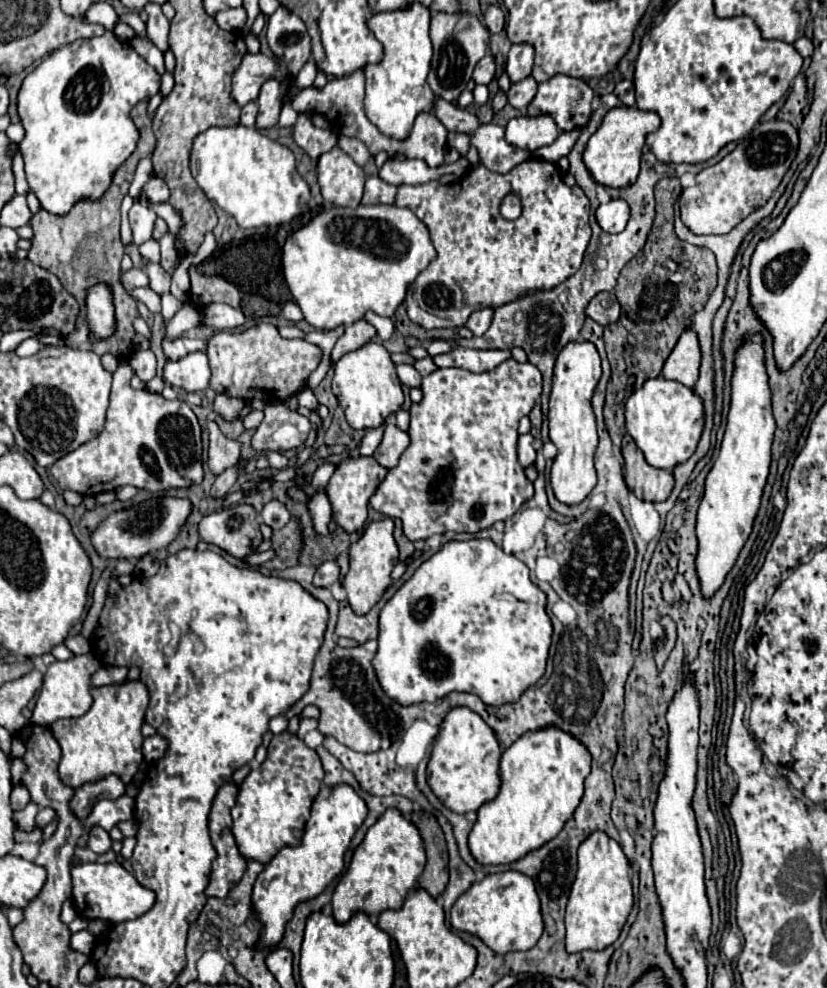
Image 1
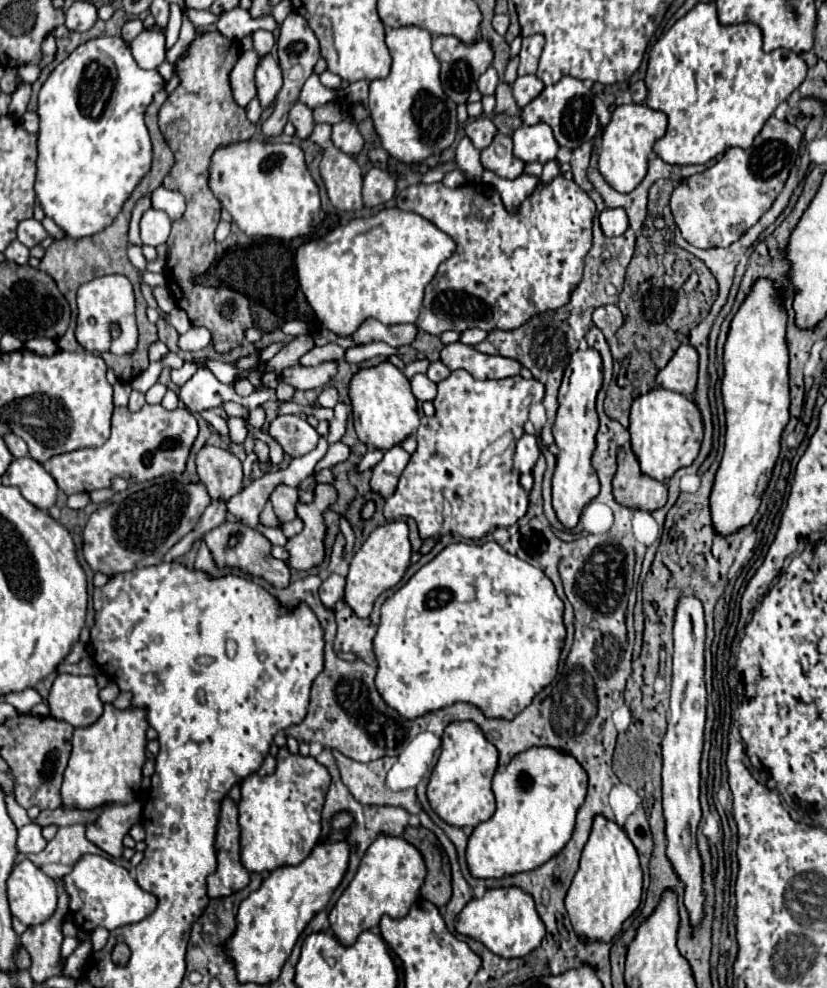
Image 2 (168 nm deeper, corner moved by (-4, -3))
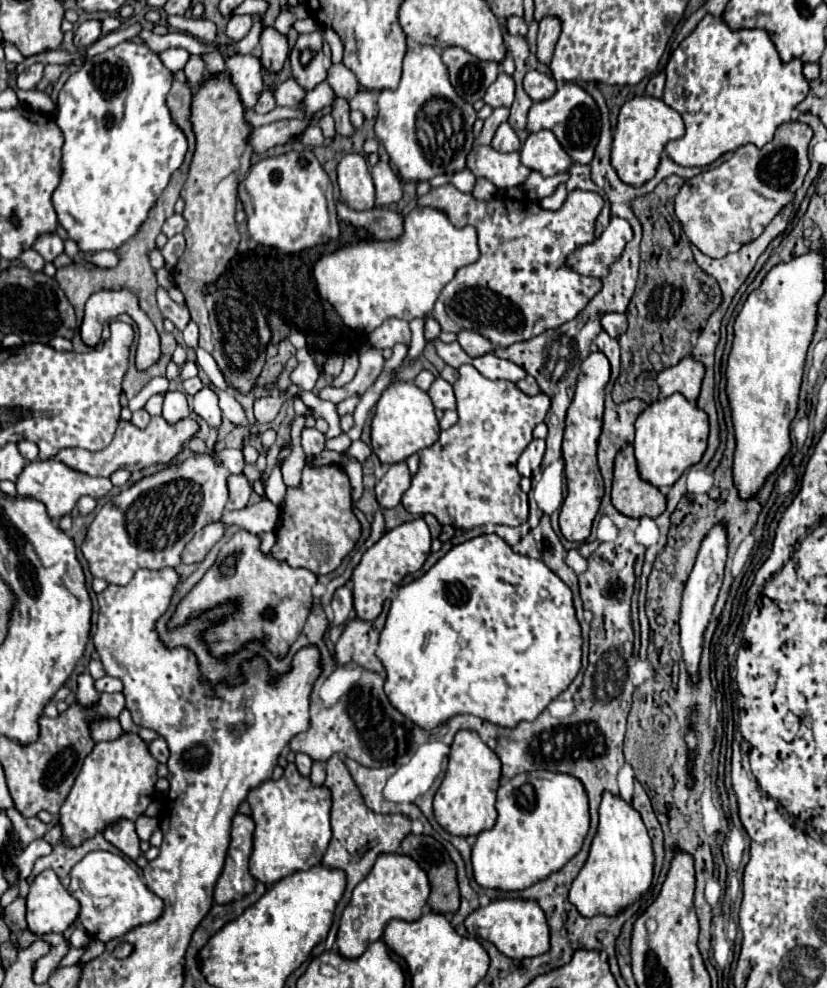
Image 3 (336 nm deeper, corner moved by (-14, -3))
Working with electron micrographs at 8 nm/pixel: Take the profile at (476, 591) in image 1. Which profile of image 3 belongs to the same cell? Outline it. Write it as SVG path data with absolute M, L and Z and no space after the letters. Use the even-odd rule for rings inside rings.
M480 535L476 539L470 539L466 543L452 547L420 579L416 579L408 585L402 585L398 589L398 593L390 605L386 627L380 635L380 645L376 649L376 655L380 657L380 661L388 673L386 683L384 683L384 691L386 691L388 699L400 713L404 713L404 717L408 717L422 729L434 729L436 725L444 723L446 719L450 719L452 715L458 715L458 713L470 713L470 715L482 717L490 723L502 725L502 727L516 727L520 721L534 721L548 707L548 703L554 697L558 697L578 675L580 657L582 657L582 635L580 635L580 625L578 625L574 605L572 605L572 593L570 593L568 585L556 573L552 573L542 561L532 561L530 557L514 553L510 549L510 545L504 539L500 539L498 535Z

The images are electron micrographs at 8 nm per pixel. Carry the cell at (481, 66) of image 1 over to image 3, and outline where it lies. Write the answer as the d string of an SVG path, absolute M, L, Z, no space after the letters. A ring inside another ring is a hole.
M500 71L498 79L488 87L484 101L490 107L510 107L514 101L514 81L510 75L506 75L504 71Z

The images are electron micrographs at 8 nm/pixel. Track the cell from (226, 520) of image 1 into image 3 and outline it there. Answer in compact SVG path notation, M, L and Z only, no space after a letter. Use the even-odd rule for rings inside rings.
M244 529L236 531L220 549L218 559L202 577L202 581L182 599L172 617L170 625L184 623L186 619L210 609L228 599L240 601L240 611L234 613L224 625L212 627L206 633L206 641L212 647L214 655L226 655L238 651L250 639L264 639L268 649L282 657L288 647L300 635L306 617L312 607L312 587L316 583L316 575L308 569L294 569L284 561L274 559L260 551L260 537L248 533Z

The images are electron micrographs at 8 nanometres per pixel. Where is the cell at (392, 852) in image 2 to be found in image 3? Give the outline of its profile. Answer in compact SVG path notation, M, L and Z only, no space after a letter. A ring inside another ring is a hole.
M380 853L368 877L356 885L352 899L342 913L336 945L342 957L354 959L364 953L364 949L382 937L382 931L390 919L416 921L422 917L426 899L430 895L430 881L424 869L404 853Z

